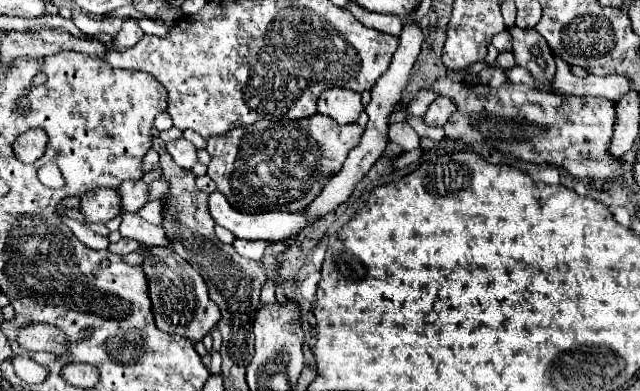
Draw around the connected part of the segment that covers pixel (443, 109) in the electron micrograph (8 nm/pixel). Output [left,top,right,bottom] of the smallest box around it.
[423,98,455,126]

